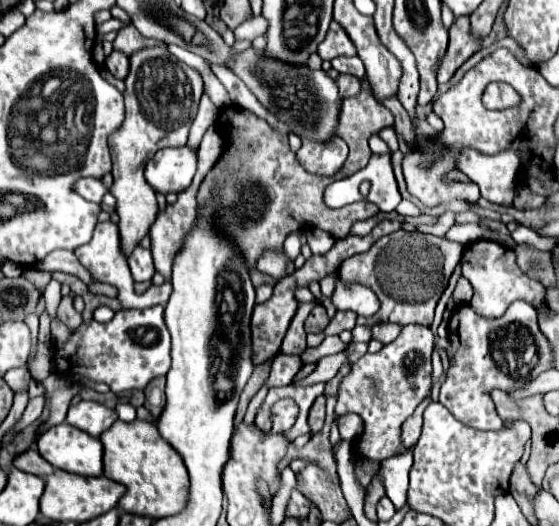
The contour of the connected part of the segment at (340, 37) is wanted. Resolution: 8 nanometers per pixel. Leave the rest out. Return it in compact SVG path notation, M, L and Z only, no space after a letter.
M332 21L324 41L318 45L318 55L322 59L330 61L340 55L346 55L346 57L356 55L356 49L354 49L354 43L350 41L350 37L346 37L346 31L340 29L340 25L336 21Z

